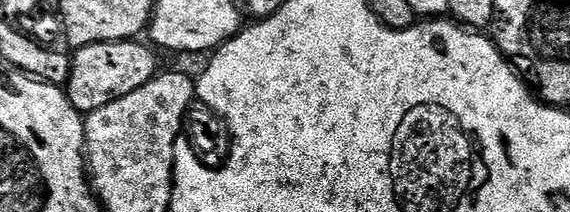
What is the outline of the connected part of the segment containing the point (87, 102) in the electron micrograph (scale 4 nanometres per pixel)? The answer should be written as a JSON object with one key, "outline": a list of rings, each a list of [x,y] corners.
{"outline":[[[136,39],[107,41],[106,43],[90,43],[86,47],[75,50],[66,92],[70,103],[81,115],[98,111],[98,107],[106,107],[146,87],[146,83],[150,83],[153,77],[157,76],[155,57],[157,54],[147,44],[144,46],[139,45],[140,43]]]}

